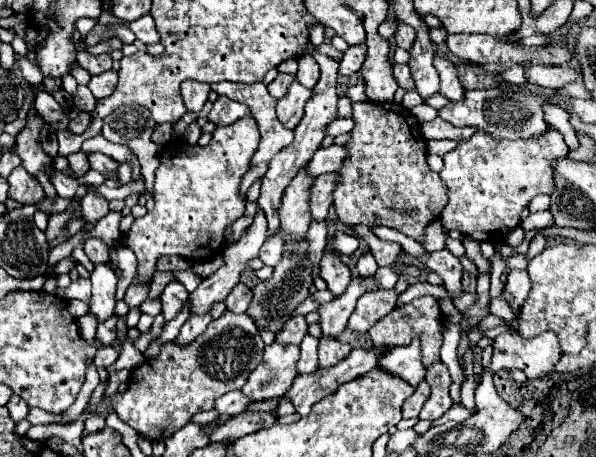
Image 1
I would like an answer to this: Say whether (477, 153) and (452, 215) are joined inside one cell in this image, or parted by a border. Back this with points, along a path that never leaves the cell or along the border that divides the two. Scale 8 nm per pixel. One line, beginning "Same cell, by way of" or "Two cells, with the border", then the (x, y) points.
Same cell, by way of (466, 171), (463, 191), (449, 214)

